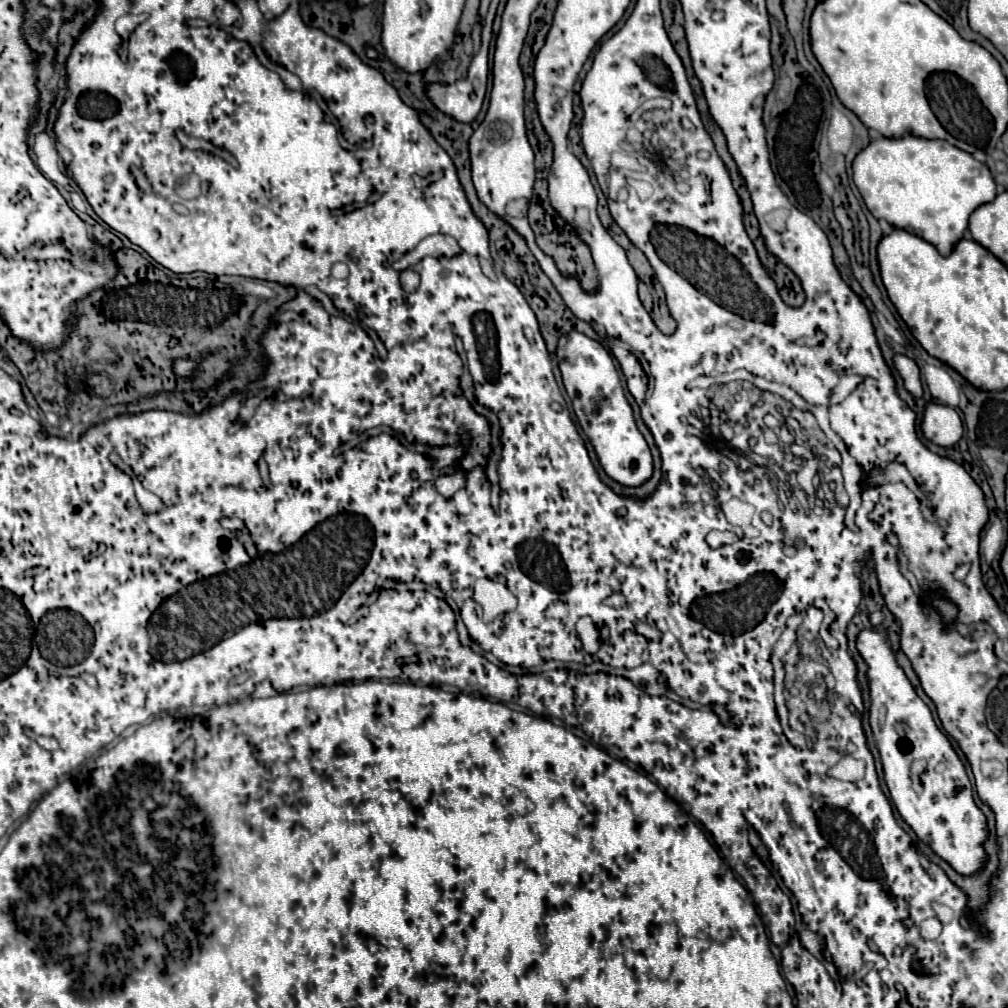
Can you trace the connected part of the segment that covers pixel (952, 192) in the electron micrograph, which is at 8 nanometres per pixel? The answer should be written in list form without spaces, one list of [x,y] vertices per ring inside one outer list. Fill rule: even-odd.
[[[906,134],[902,138],[872,138],[852,162],[852,178],[874,218],[884,218],[888,224],[902,228],[910,234],[922,236],[934,244],[944,256],[952,250],[954,240],[960,240],[968,228],[968,216],[996,196],[996,184],[986,164],[974,160],[968,152],[952,146],[946,140],[928,140]]]

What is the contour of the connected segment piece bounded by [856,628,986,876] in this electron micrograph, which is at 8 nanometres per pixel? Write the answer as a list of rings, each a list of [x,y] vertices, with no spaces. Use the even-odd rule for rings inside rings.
[[[876,628],[862,630],[856,638],[856,648],[868,666],[868,672],[866,672],[868,688],[870,688],[870,714],[868,714],[868,718],[870,718],[870,728],[872,728],[872,734],[876,740],[876,748],[880,752],[880,760],[882,760],[882,768],[884,768],[884,780],[886,780],[886,786],[890,790],[890,796],[892,796],[896,810],[906,820],[906,824],[916,832],[916,836],[922,842],[926,842],[956,872],[970,876],[970,874],[982,870],[982,866],[984,866],[982,842],[986,840],[986,830],[984,830],[986,818],[984,818],[982,810],[974,804],[972,784],[968,780],[964,764],[960,762],[958,754],[952,750],[950,740],[934,724],[934,718],[932,718],[928,706],[914,692],[910,680],[906,678],[904,670],[900,668],[900,664],[894,656],[888,634],[884,630],[876,630]],[[916,760],[926,762],[926,768],[918,776],[918,782],[912,780],[912,770],[910,770],[912,762],[916,762]]]

